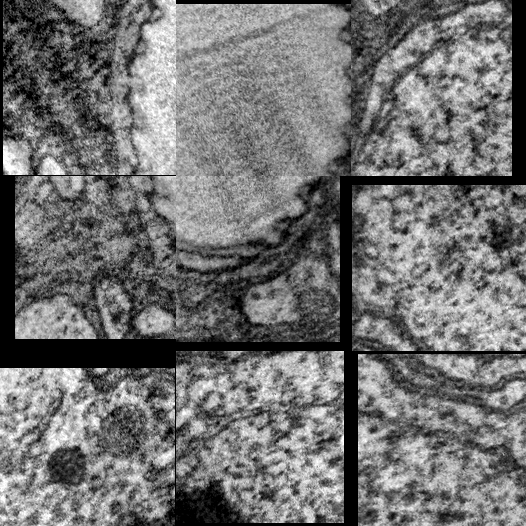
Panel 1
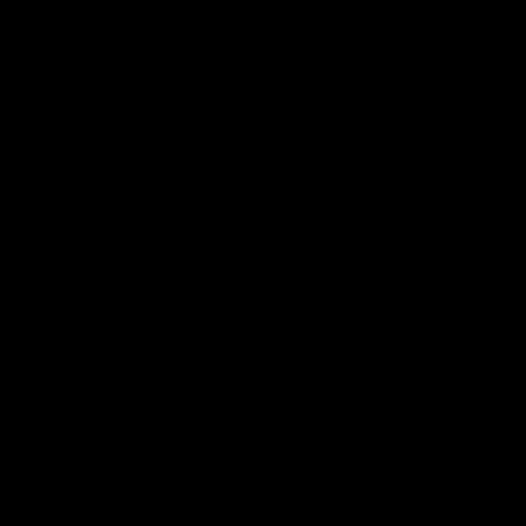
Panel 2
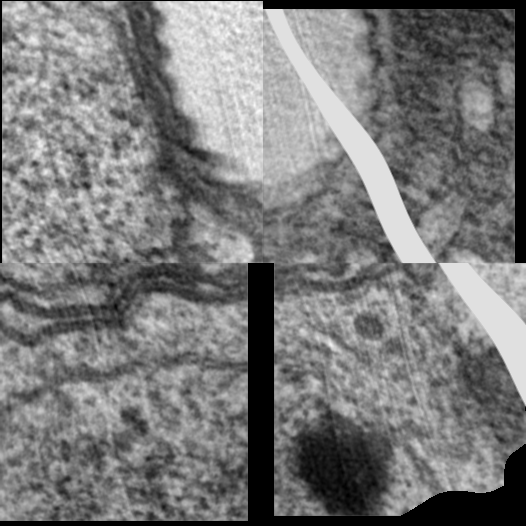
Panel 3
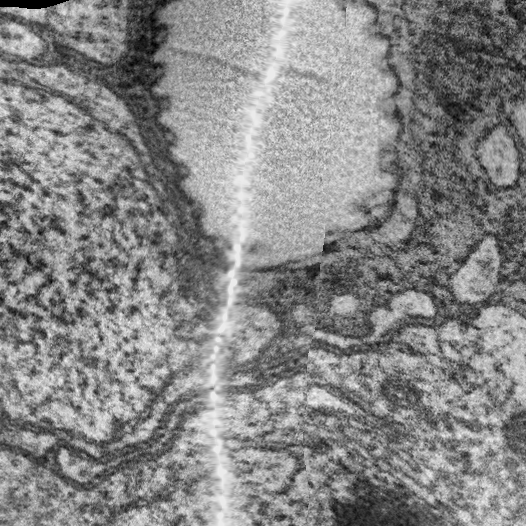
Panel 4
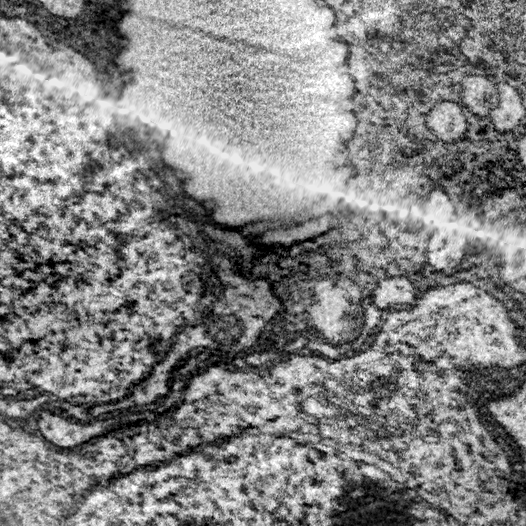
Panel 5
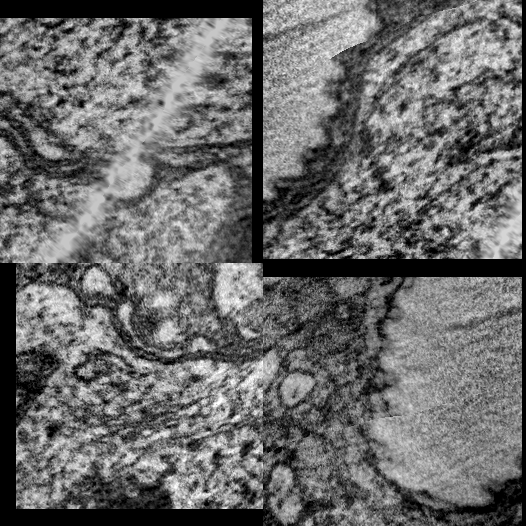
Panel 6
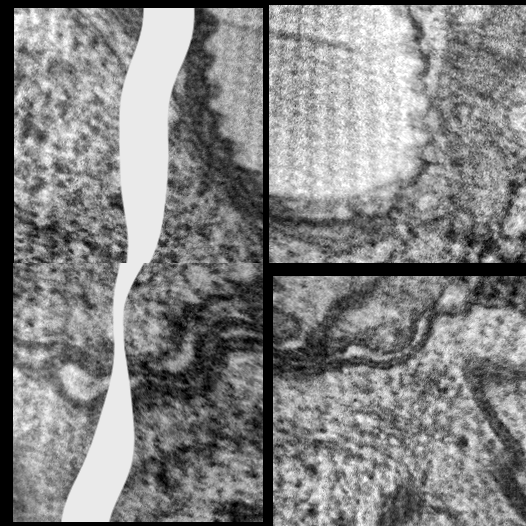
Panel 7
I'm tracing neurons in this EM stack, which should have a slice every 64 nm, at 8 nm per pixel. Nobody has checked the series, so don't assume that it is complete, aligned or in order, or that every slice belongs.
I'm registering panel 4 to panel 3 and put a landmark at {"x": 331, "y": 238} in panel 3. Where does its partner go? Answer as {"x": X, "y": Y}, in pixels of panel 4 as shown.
{"x": 378, "y": 287}

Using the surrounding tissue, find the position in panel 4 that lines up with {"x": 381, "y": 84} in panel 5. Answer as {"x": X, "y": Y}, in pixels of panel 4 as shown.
{"x": 427, "y": 88}

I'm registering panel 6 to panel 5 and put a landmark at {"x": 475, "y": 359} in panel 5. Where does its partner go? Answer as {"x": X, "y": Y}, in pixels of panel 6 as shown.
{"x": 23, "y": 360}

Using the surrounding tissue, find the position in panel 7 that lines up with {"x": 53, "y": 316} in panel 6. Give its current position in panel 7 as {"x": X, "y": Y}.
{"x": 484, "y": 334}

